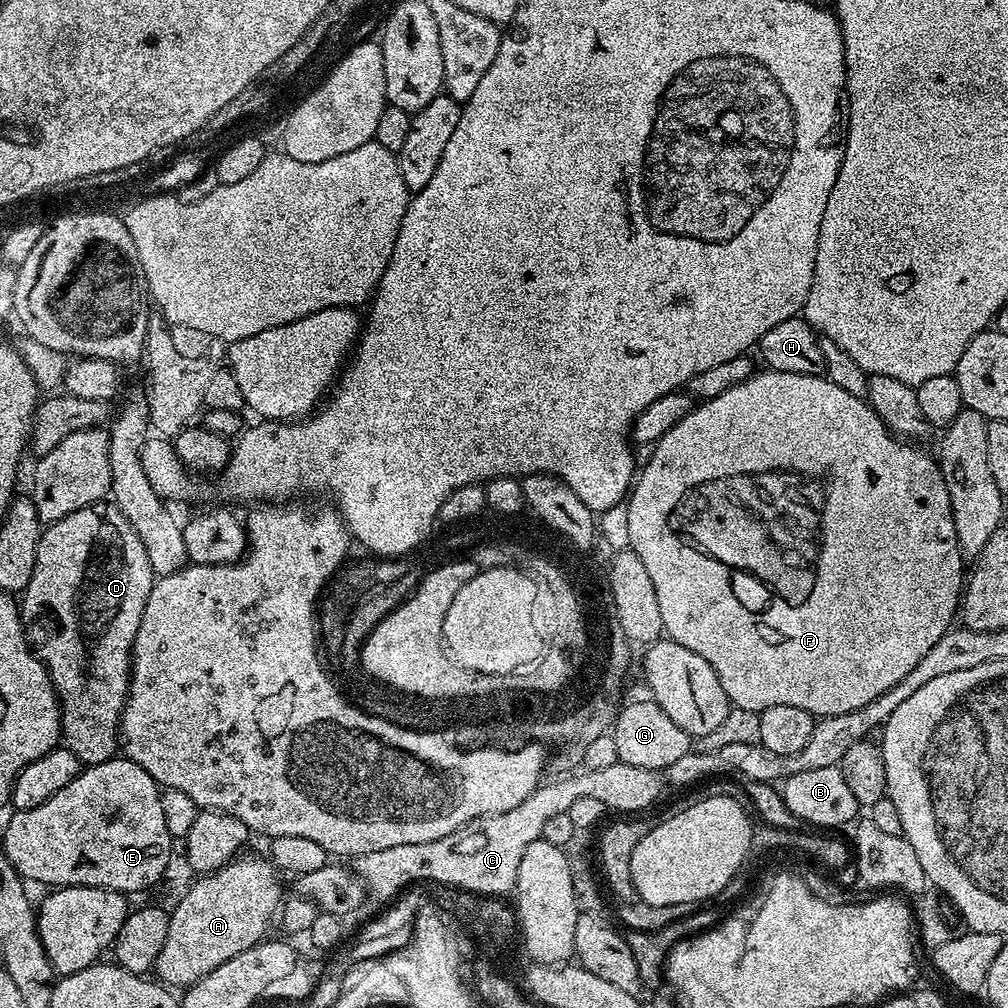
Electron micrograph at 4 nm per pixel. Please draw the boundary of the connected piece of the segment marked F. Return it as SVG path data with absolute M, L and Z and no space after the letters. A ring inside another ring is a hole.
M757 371L746 377L742 382L738 382L738 386L730 386L730 390L718 394L716 401L704 400L697 403L692 409L691 416L682 418L682 422L678 422L678 426L674 426L674 430L670 430L662 439L656 441L651 449L652 457L645 464L643 461L626 500L628 521L630 522L628 548L634 554L638 554L638 558L642 558L642 562L650 574L650 579L654 581L654 594L658 594L658 607L662 610L662 622L667 639L678 642L682 646L686 646L686 650L694 650L694 654L706 658L706 662L710 662L714 674L718 674L718 682L722 682L722 690L726 690L729 701L735 707L761 713L770 706L798 706L798 710L806 710L811 716L817 718L846 714L850 710L858 710L858 706L866 706L866 702L874 702L874 698L886 694L886 690L890 690L890 686L902 682L902 678L906 678L906 674L910 674L910 670L914 670L914 666L918 666L918 662L922 662L922 657L930 650L930 646L934 646L934 642L938 642L938 638L942 638L942 634L949 632L957 619L966 583L966 561L960 553L958 538L954 534L954 514L950 506L950 490L946 490L946 482L940 473L939 463L933 457L931 460L920 449L923 447L913 446L893 435L888 425L884 423L884 419L869 406L865 397L850 394L850 390L842 390L842 386L834 386L834 382L830 382L825 375L811 376L810 374L763 371Z

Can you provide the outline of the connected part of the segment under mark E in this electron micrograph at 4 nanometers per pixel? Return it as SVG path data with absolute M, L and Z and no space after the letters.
M113 758L85 767L74 782L62 786L62 790L58 790L54 798L46 798L42 806L11 813L4 828L3 855L15 866L16 873L28 882L37 880L56 888L109 888L125 894L144 892L151 884L159 882L172 856L172 836L168 833L164 800L160 795L160 785L133 760Z

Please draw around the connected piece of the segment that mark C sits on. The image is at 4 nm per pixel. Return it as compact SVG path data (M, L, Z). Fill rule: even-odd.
M622 763L602 770L580 770L575 774L577 776L569 780L541 783L536 792L530 794L526 802L518 802L514 810L471 820L463 828L454 830L454 834L446 834L446 838L438 838L434 842L414 842L410 846L390 846L390 850L355 857L354 871L363 880L365 889L383 902L399 897L403 893L400 891L415 880L433 880L436 884L453 884L456 890L503 897L516 887L518 866L522 866L526 846L541 839L542 826L546 826L554 814L568 812L578 798L598 798L605 809L612 811L613 808L620 812L616 814L640 814L666 788L661 773Z

